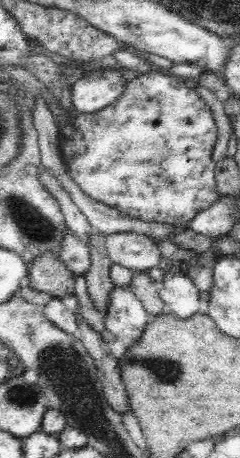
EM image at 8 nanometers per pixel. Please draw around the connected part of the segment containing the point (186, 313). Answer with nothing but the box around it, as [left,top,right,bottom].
[156,273,204,319]

